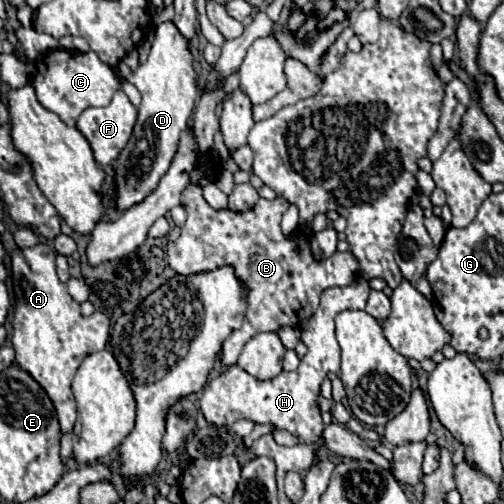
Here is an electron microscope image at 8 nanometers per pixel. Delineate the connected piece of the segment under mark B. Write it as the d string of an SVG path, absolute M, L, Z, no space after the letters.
M188 186L182 192L188 220L178 240L168 242L168 264L182 276L210 272L220 266L232 266L236 278L246 290L244 324L234 330L220 348L220 362L230 368L238 362L244 344L262 332L278 332L282 326L302 326L318 306L320 292L330 286L350 286L358 276L358 260L348 252L336 252L332 258L316 260L310 250L312 226L300 226L296 236L286 236L280 228L282 214L290 202L286 198L260 198L248 212L214 210L202 198L200 186Z

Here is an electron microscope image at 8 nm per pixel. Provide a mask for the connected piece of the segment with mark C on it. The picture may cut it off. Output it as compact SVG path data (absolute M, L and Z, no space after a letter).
M64 48L52 50L38 58L32 86L36 90L38 102L60 116L62 122L68 126L74 126L78 116L92 106L108 106L112 102L112 96L122 84L118 82L114 70L102 62L94 52L70 52Z

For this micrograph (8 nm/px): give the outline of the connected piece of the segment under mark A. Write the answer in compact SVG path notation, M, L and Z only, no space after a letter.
M48 244L12 252L12 282L14 282L14 334L12 346L16 350L18 366L28 372L50 396L62 434L70 434L76 422L76 402L70 392L72 378L80 362L98 350L104 350L110 338L110 320L96 310L92 316L80 314L80 304L68 294L68 286L60 282L54 268L56 252Z

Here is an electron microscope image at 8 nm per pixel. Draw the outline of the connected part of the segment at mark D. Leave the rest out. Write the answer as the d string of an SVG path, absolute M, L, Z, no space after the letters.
M174 22L158 24L152 50L144 64L132 70L122 61L116 68L120 78L134 84L142 94L134 134L126 144L126 148L122 150L116 166L116 186L118 186L116 204L118 210L128 210L130 206L142 202L158 186L158 180L168 172L170 162L178 150L180 134L188 128L198 86L196 86L196 70L190 42L176 28Z

